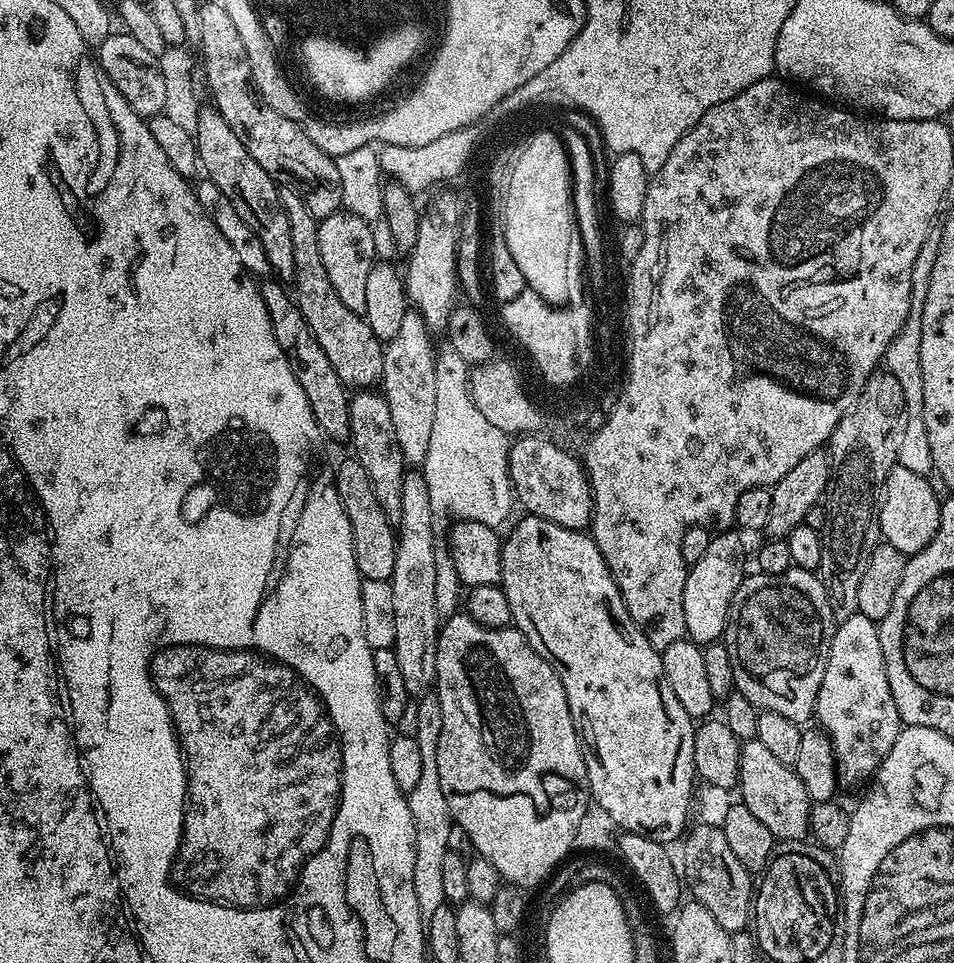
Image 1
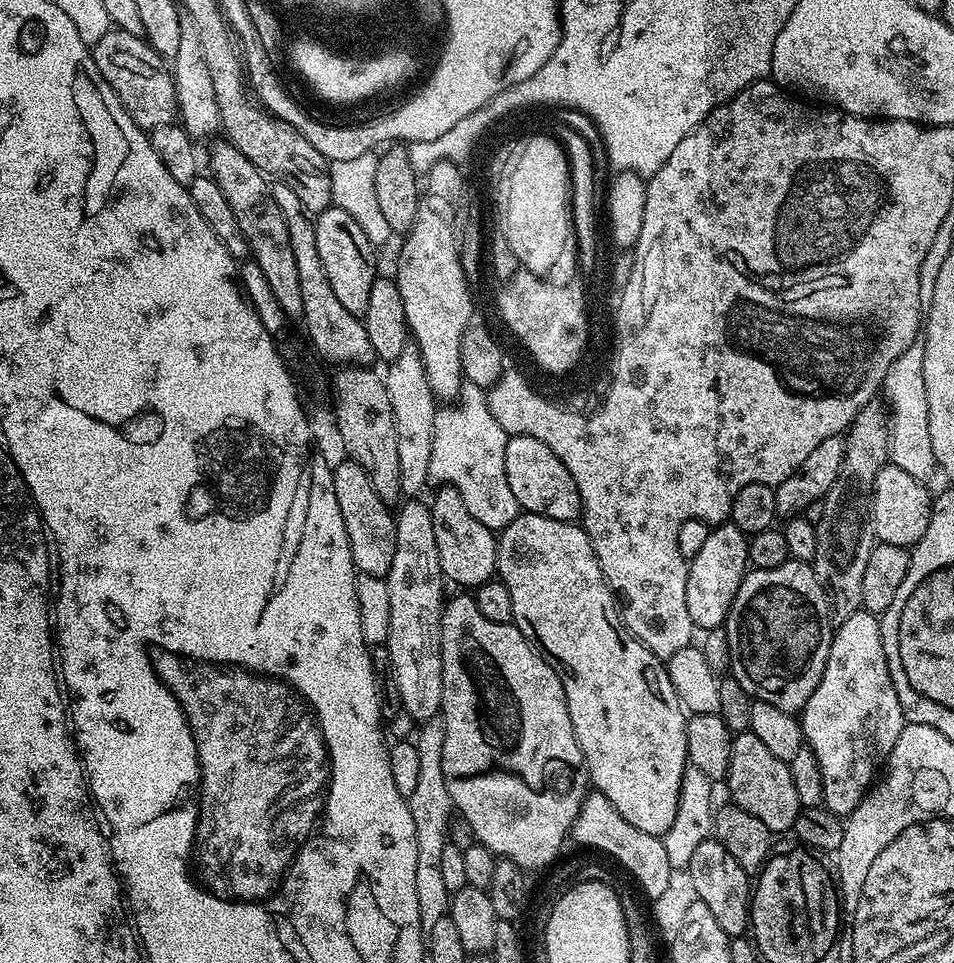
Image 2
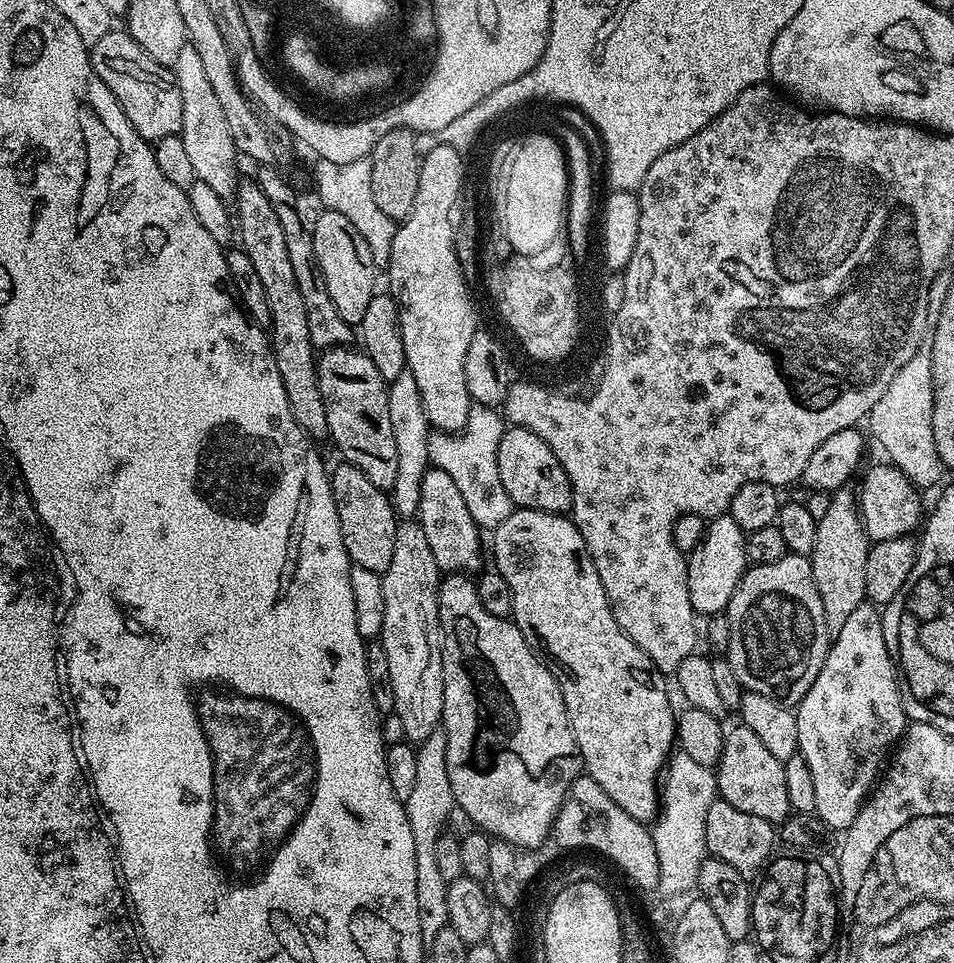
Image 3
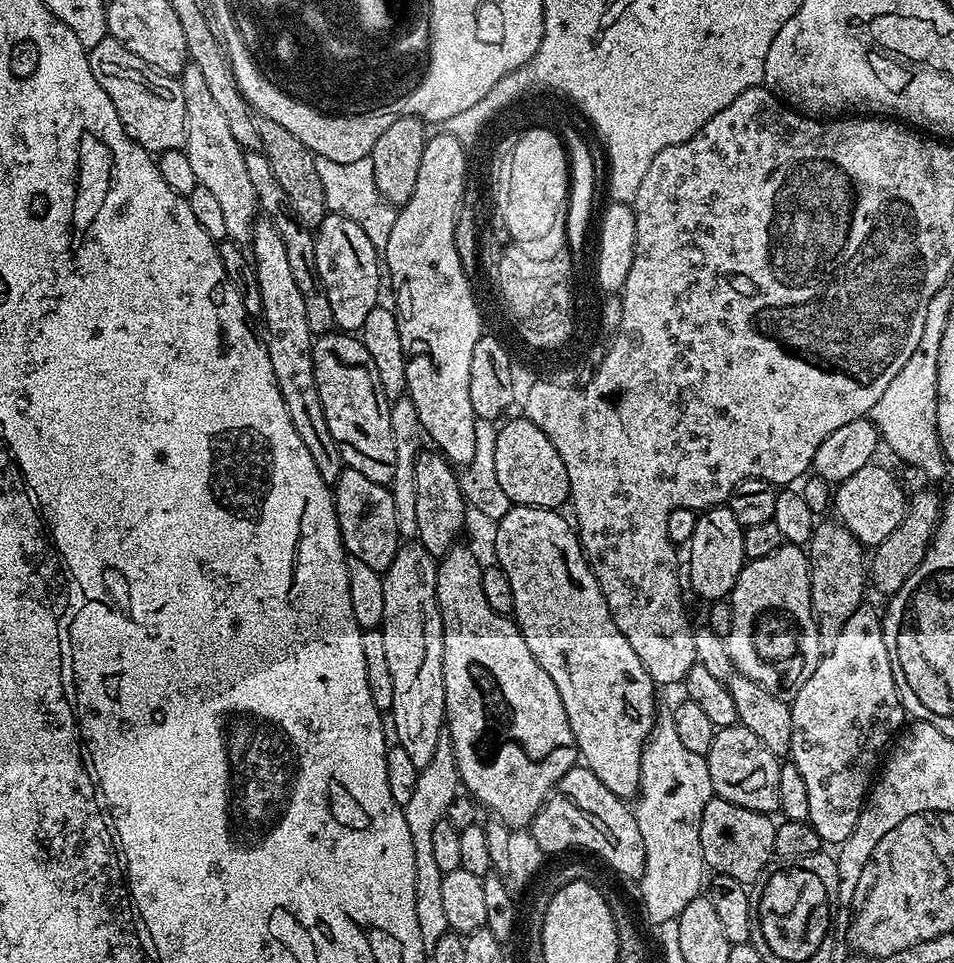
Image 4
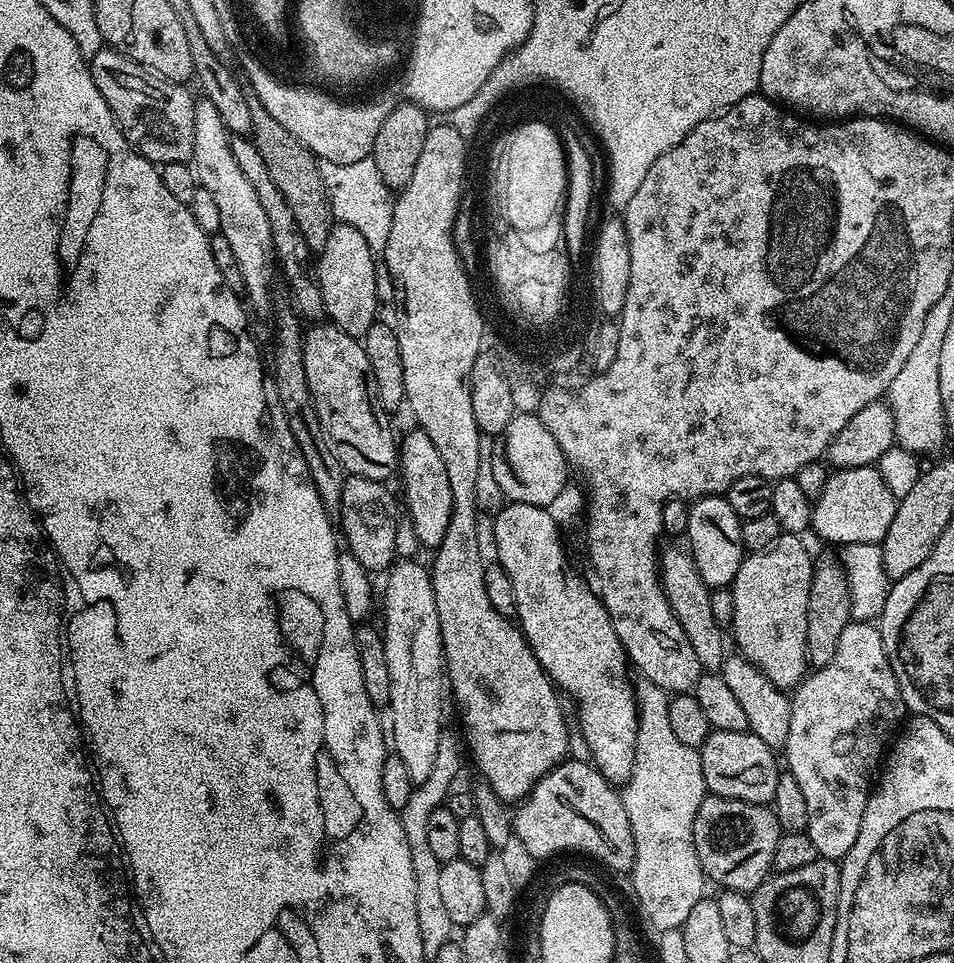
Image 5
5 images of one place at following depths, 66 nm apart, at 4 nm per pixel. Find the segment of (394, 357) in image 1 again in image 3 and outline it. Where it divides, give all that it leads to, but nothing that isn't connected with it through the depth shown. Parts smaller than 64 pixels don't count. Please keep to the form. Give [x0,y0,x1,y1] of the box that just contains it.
[388,371,430,522]

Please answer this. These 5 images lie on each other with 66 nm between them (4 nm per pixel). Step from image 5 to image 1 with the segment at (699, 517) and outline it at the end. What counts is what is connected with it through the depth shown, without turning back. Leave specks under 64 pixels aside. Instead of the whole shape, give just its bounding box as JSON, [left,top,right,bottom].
[682,530,744,646]

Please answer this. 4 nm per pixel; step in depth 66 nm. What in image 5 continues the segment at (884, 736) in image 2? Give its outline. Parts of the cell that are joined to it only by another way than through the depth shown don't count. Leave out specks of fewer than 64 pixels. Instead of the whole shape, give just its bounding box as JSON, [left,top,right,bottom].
[782,621,906,862]

